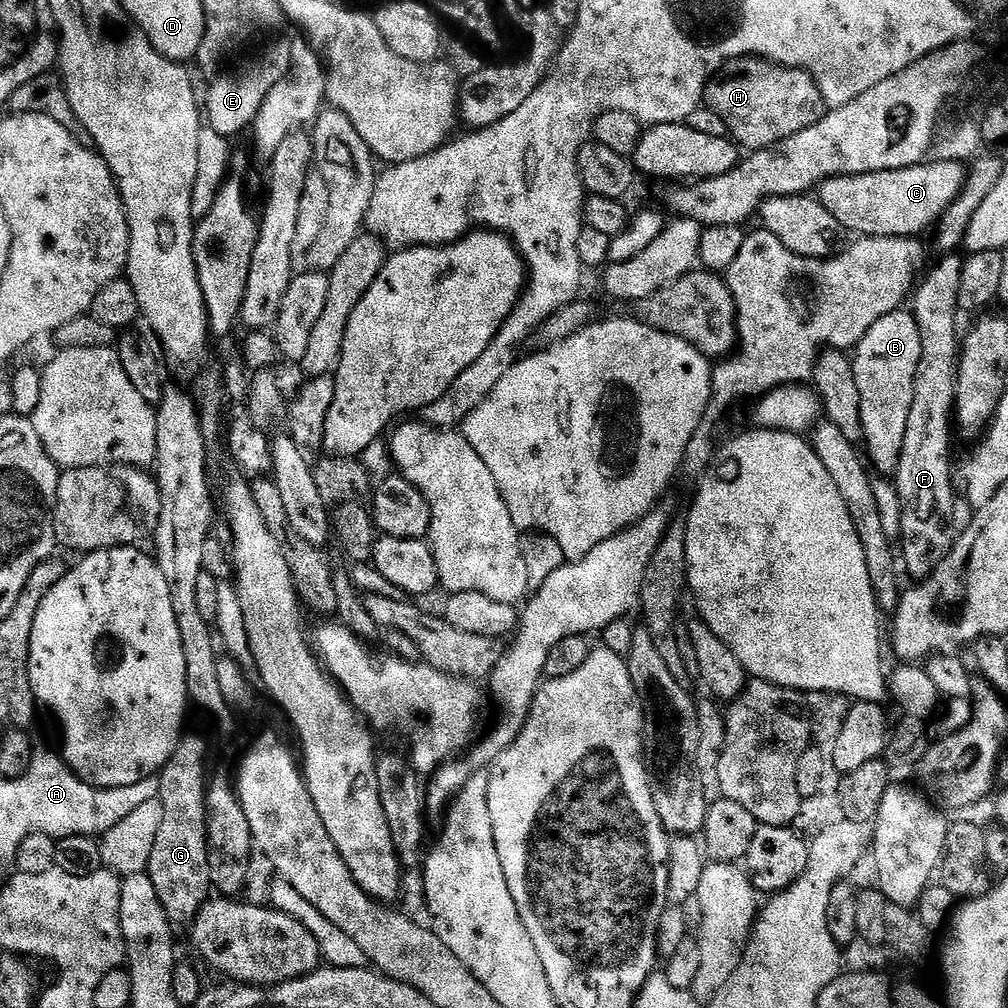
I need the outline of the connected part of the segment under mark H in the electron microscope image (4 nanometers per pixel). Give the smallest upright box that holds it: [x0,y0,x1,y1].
[706,56,826,150]

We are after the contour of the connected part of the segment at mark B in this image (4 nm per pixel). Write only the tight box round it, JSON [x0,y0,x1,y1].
[851,310,922,473]

